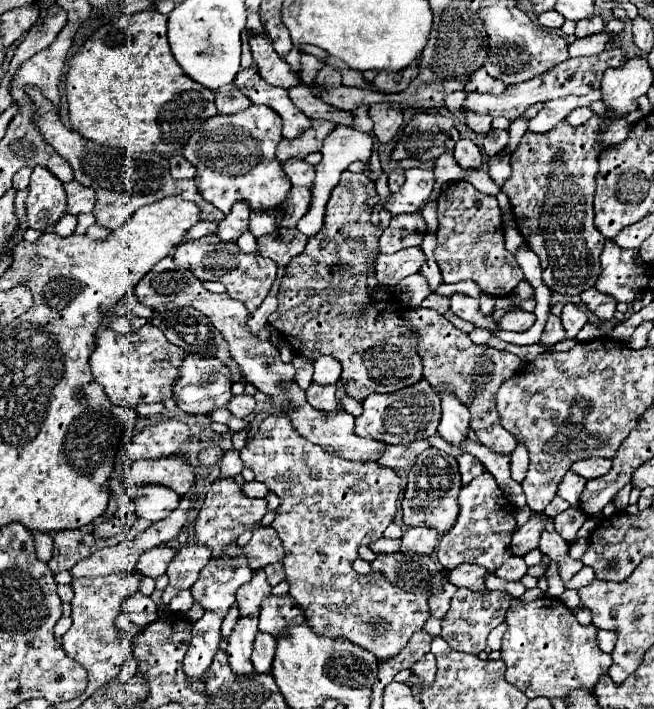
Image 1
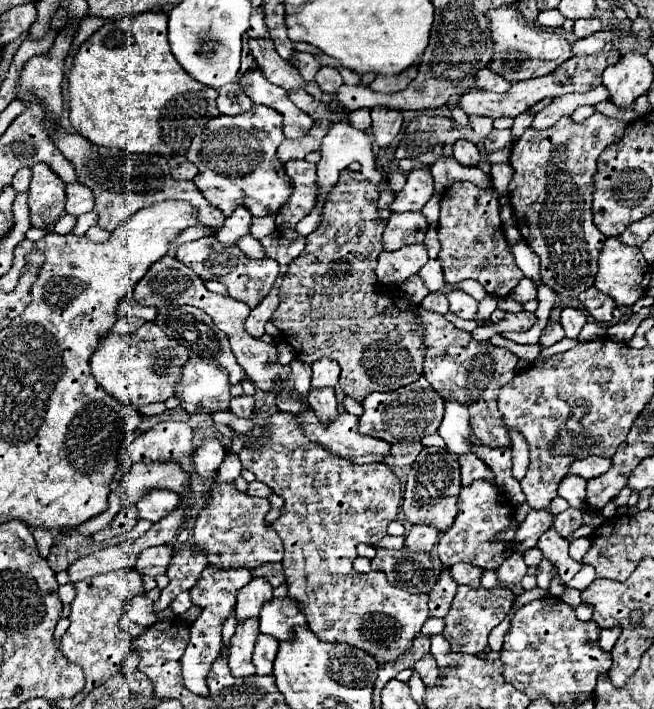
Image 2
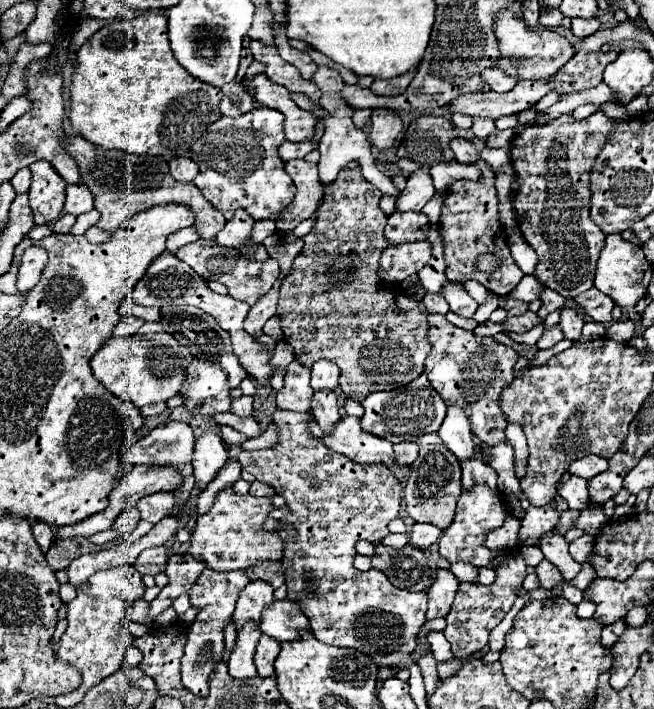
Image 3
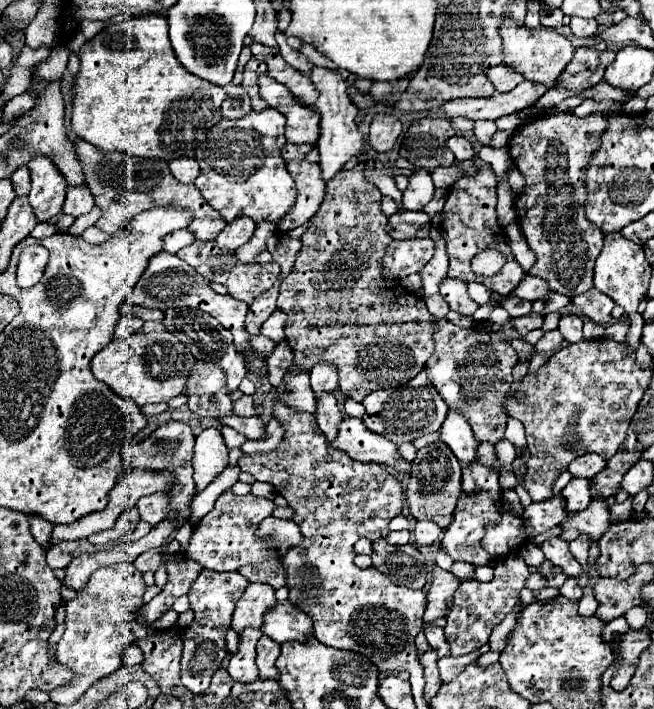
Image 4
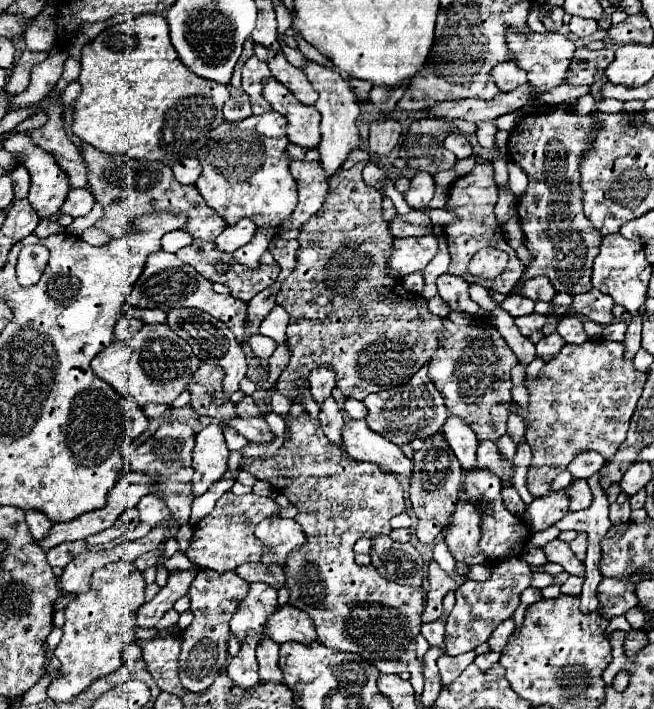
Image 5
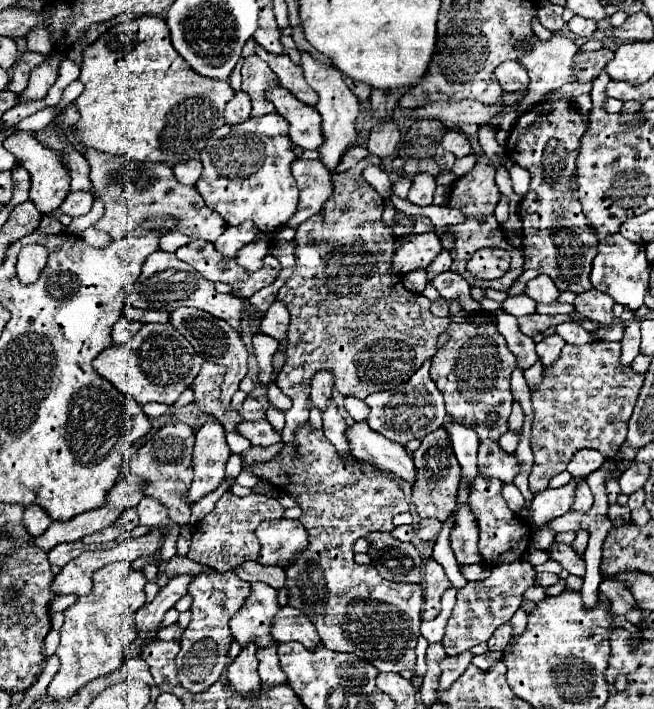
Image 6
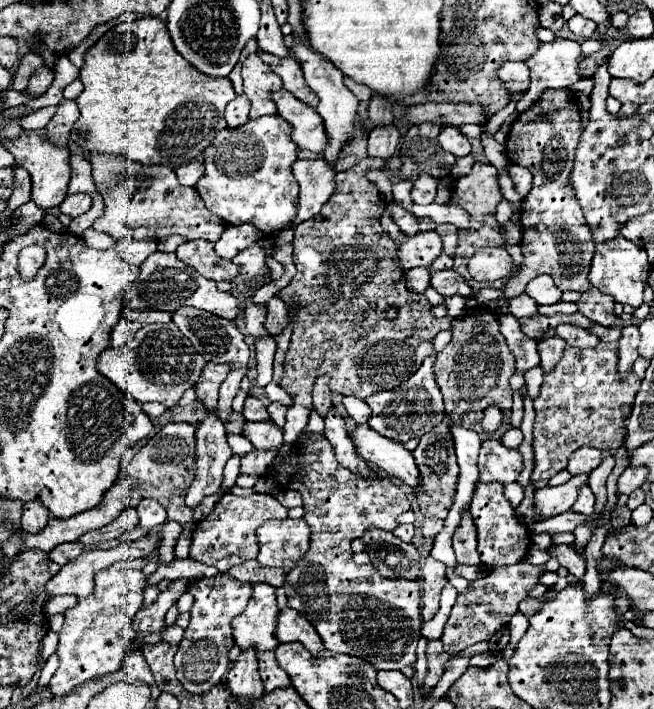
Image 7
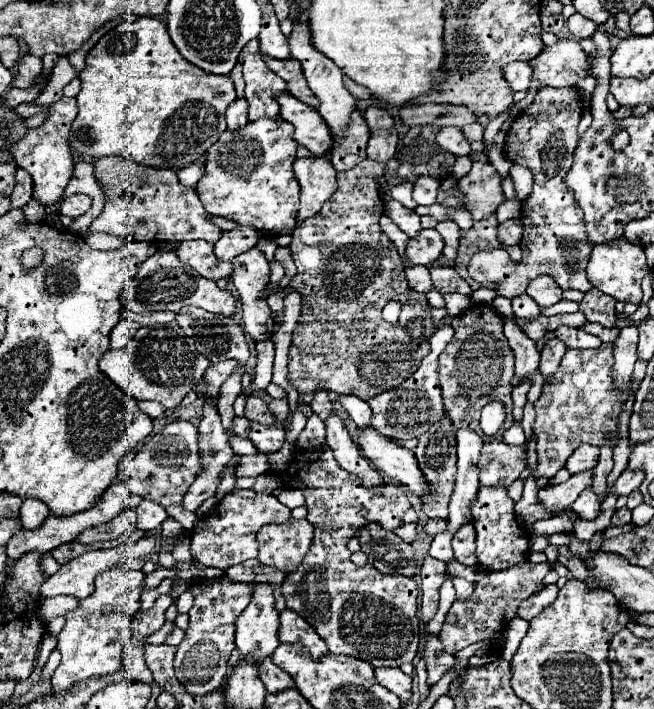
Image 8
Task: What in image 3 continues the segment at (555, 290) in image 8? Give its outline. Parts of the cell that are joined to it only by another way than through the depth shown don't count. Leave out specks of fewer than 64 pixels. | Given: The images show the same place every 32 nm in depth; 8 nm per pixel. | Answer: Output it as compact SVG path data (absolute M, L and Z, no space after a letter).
M524 276L522 280L520 280L520 284L512 290L512 298L516 298L516 300L528 300L528 302L532 302L532 300L538 300L540 298L540 290L544 288L544 284L536 278L536 276Z

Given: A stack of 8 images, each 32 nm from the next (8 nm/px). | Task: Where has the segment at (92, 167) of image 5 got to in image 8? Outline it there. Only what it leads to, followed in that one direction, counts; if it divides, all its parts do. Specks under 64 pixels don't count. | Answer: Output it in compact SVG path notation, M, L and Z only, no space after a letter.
M104 156L94 160L94 174L96 180L104 192L106 206L104 212L92 222L90 230L94 232L106 232L118 238L132 238L132 240L144 240L144 242L168 242L172 238L178 238L180 242L184 240L208 240L216 242L222 236L222 230L212 224L208 218L210 214L204 210L200 204L200 198L194 188L184 188L178 178L174 180L174 172L170 168L152 168L152 166L142 166L132 160L124 160L124 156Z

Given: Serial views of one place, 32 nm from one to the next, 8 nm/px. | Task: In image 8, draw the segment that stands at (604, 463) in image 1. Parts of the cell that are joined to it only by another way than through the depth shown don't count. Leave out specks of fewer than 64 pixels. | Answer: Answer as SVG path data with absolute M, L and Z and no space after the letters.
M582 444L582 446L576 448L576 452L568 458L566 468L568 468L570 474L578 474L578 472L592 470L592 468L598 464L598 456L600 456L600 450L598 450L596 446Z

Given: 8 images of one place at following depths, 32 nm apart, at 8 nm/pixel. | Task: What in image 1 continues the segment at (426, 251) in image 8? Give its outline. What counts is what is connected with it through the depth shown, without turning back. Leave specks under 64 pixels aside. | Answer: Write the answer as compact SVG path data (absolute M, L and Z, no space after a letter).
M404 248L396 254L380 254L376 260L376 278L382 286L396 286L402 278L416 274L426 256L420 248Z

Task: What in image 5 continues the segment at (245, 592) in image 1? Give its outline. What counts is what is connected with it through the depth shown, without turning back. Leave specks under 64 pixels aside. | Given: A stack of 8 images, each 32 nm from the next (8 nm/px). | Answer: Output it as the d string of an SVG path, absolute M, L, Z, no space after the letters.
M250 584L248 594L240 602L238 610L234 612L230 620L230 630L238 636L240 642L244 642L244 636L248 630L260 632L264 636L264 624L272 612L276 612L276 590L268 584Z

